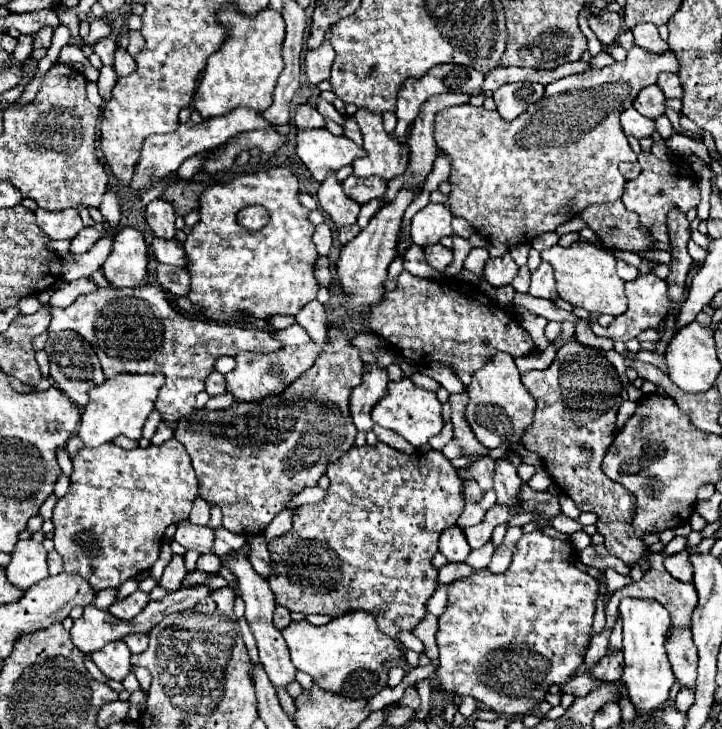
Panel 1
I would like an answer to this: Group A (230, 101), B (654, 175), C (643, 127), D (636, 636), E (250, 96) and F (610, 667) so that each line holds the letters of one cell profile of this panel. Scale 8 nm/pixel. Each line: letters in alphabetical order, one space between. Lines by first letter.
A E
B
C
D
F

